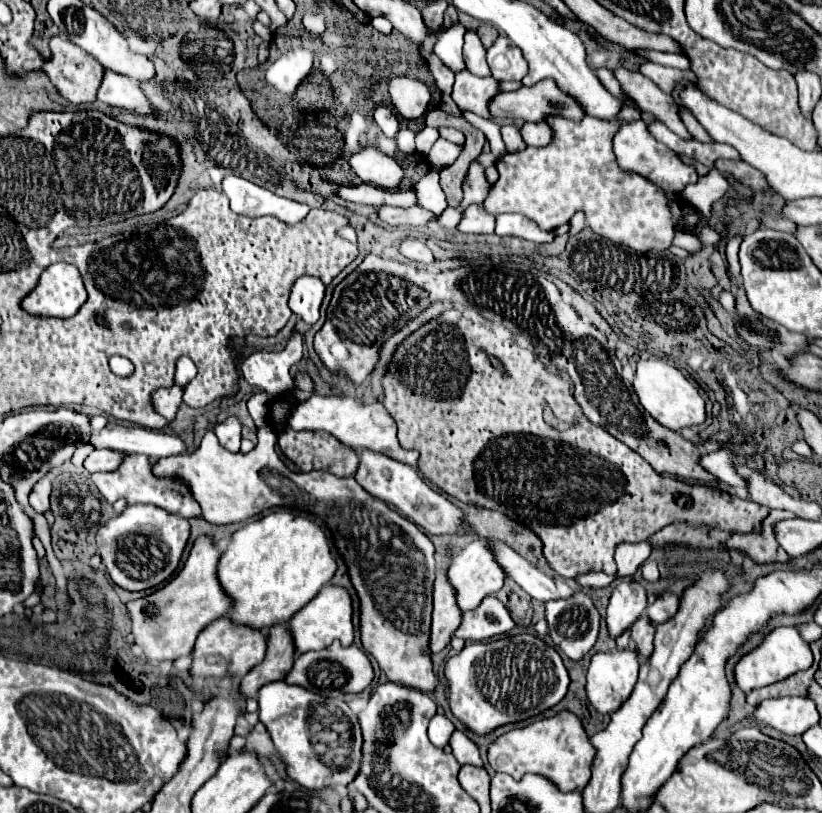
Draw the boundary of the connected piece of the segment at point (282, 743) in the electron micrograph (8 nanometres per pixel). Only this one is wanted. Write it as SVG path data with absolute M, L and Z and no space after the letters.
M276 680L264 684L258 692L258 716L272 736L274 746L280 750L288 776L302 784L306 790L322 790L334 784L350 784L360 770L362 732L354 712L344 700L322 700L302 686Z

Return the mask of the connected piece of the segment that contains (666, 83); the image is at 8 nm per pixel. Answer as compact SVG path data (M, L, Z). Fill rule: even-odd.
M643 62L639 71L650 78L663 92L670 94L680 81L697 82L697 77L691 70L680 70L664 67L650 62Z

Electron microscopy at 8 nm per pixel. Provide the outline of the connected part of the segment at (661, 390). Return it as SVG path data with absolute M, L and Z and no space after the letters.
M640 360L636 378L634 378L634 390L638 394L638 400L642 408L662 426L670 430L680 430L686 426L700 426L706 420L706 402L700 396L698 388L672 364L662 360Z

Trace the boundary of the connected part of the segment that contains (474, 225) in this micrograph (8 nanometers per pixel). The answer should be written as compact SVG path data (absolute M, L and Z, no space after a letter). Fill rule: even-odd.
M474 204L464 212L464 218L458 224L460 232L474 232L474 234L494 234L496 218L488 214L482 204Z

